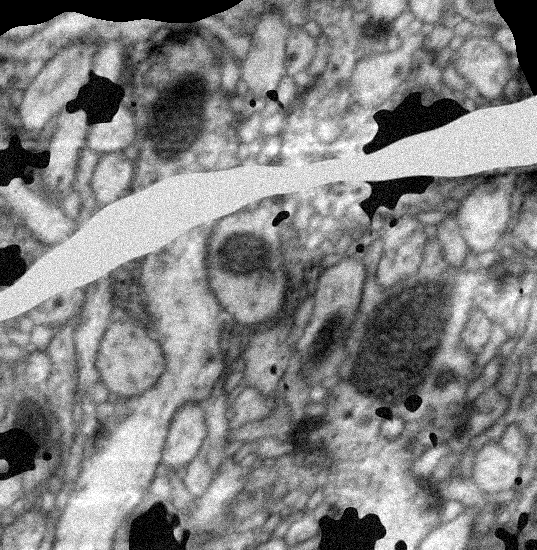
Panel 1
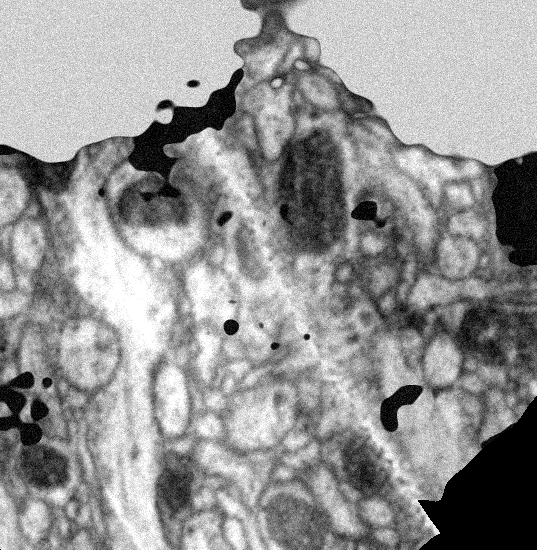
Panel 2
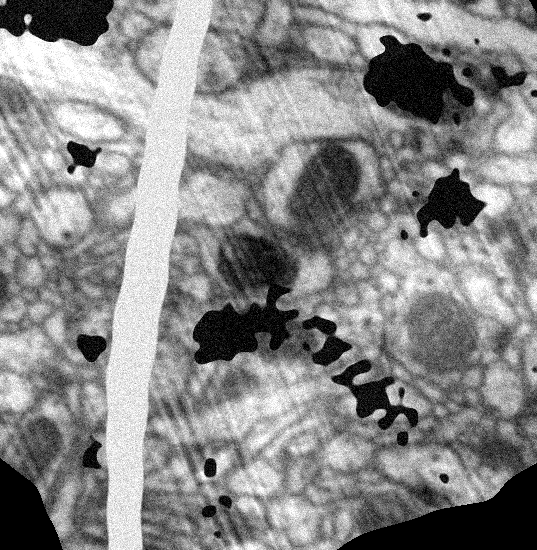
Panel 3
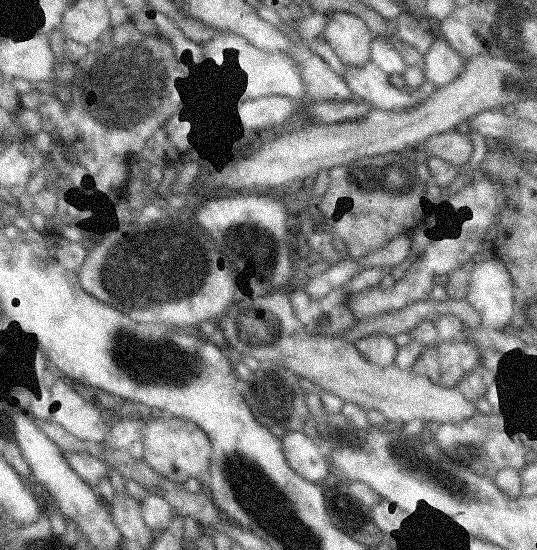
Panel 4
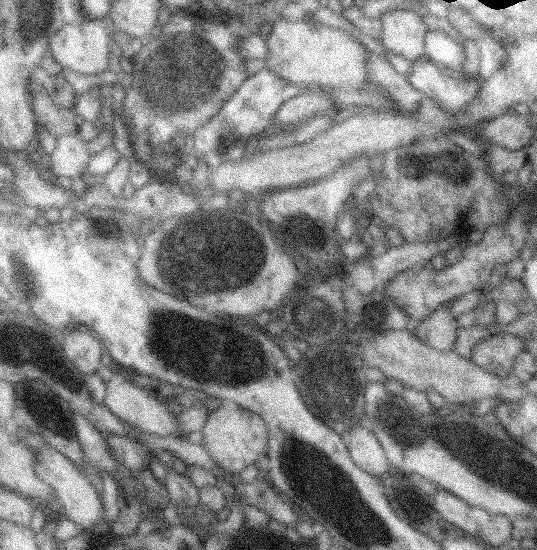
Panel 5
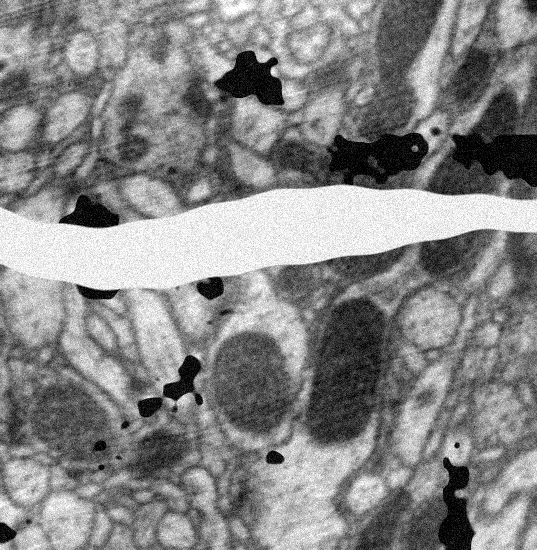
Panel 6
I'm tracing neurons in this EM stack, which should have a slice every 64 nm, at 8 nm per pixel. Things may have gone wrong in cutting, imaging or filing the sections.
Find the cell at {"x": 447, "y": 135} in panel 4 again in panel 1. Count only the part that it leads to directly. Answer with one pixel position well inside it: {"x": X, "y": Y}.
{"x": 496, "y": 469}

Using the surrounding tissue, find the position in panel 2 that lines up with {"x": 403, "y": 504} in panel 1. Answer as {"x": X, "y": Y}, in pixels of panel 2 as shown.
{"x": 392, "y": 337}

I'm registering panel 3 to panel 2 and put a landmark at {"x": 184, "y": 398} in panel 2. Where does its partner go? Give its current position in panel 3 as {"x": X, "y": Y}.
{"x": 96, "y": 136}

